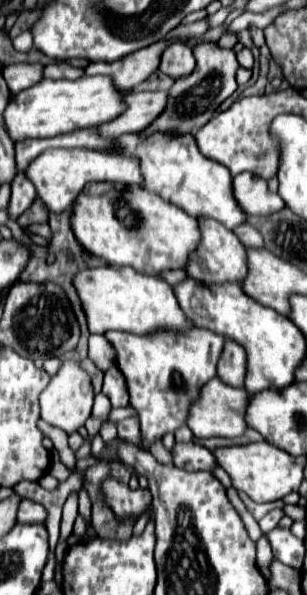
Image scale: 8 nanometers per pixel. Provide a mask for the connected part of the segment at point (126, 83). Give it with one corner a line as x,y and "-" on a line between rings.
160,42
160,44
142,48
114,62
90,62
84,74
86,76
96,76
96,74
108,76
112,78
112,84
116,86
116,90
128,92
136,88
140,82
144,82
154,70
158,70
160,54
166,46
168,42

